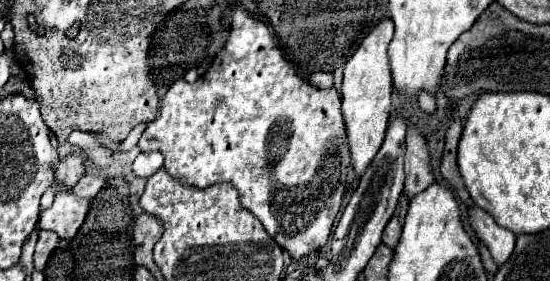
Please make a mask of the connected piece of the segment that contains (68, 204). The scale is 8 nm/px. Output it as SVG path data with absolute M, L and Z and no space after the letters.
M68 192L56 194L54 202L48 210L40 214L40 228L56 232L60 238L74 238L78 228L82 226L86 212L90 208L90 200L76 200Z

